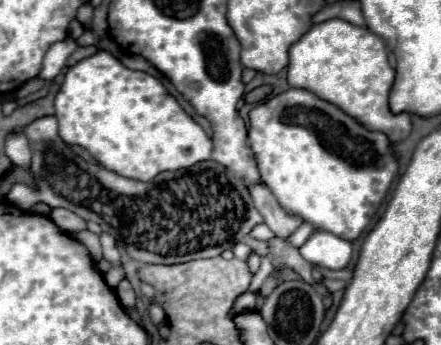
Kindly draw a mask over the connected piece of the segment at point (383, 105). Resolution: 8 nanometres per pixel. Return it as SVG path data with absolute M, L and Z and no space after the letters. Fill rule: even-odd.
M332 18L322 24L312 26L292 48L290 48L290 60L288 60L288 84L292 88L304 88L314 92L318 98L342 108L348 116L354 116L364 128L376 130L376 132L386 132L390 136L390 144L400 144L408 134L410 134L410 114L402 114L402 128L400 118L394 116L388 108L388 92L390 84L394 80L394 70L388 64L388 50L386 44L380 36L372 34L364 26L354 26L342 18Z

